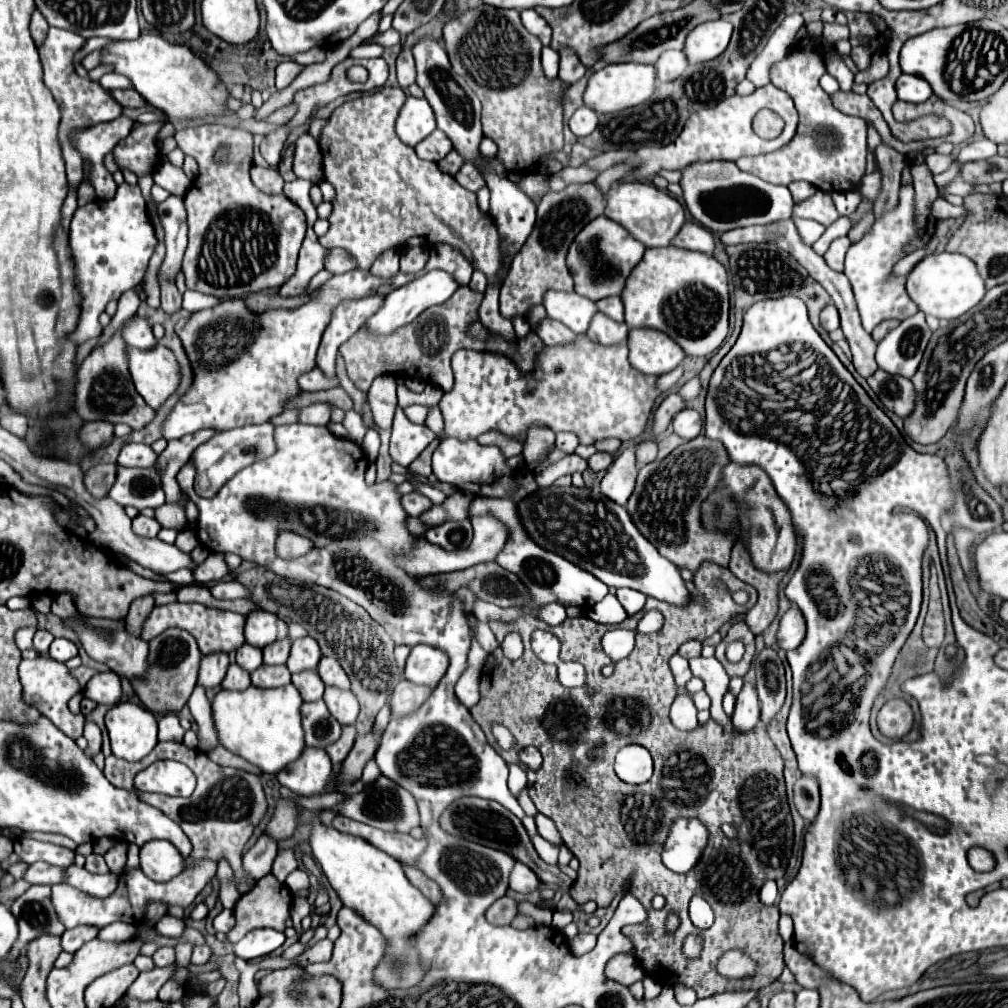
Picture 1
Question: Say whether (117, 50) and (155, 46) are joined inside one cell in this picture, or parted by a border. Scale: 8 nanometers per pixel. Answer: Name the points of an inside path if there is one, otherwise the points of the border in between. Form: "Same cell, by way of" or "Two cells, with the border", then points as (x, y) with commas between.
Same cell, by way of (137, 49)

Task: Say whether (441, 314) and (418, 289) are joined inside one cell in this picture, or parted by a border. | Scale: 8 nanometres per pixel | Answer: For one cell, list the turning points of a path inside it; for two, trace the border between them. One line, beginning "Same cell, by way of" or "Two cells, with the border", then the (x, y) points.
Two cells, with the border (365, 326), (373, 334), (387, 335), (393, 333), (396, 329), (414, 321), (426, 309), (434, 305), (441, 305), (444, 301), (450, 299), (461, 286)

